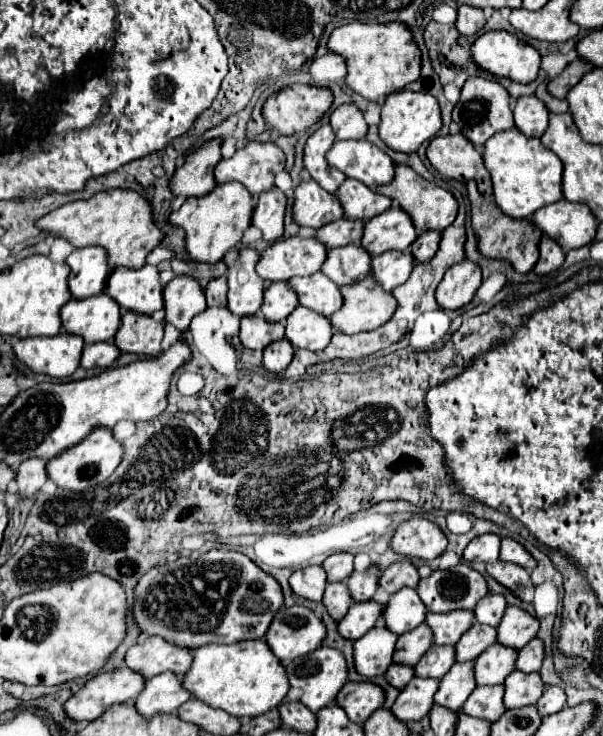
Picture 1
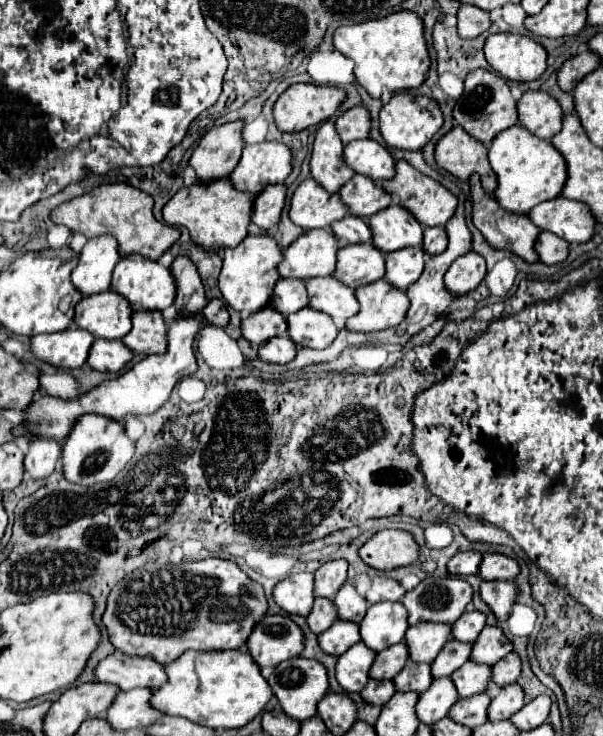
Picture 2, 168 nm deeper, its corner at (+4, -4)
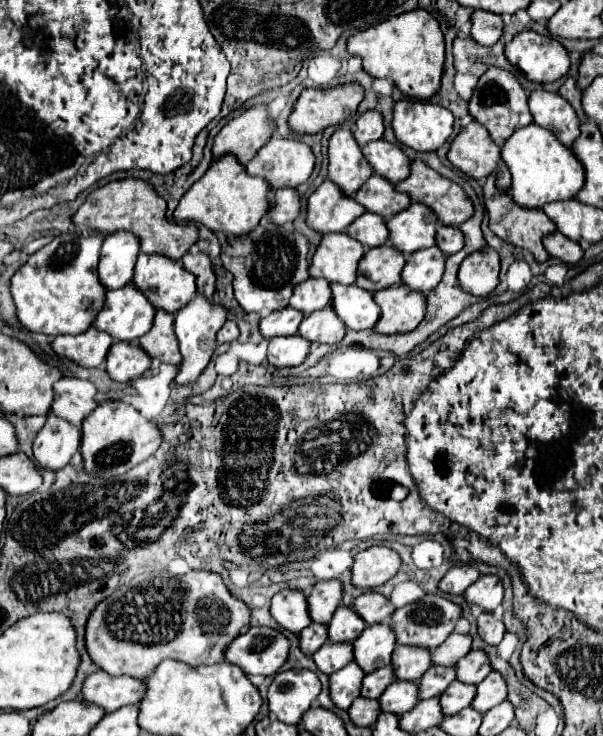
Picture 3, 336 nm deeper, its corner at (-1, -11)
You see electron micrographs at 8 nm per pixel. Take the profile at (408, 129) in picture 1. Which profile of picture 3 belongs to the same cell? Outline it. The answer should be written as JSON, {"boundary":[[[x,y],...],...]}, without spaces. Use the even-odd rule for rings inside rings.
{"boundary":[[[402,98],[394,106],[392,128],[402,144],[418,152],[432,152],[450,138],[452,120],[452,112],[440,104]]]}

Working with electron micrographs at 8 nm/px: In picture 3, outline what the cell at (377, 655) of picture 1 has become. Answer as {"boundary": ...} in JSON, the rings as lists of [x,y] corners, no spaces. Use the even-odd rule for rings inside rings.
{"boundary":[[[348,664],[342,670],[330,674],[330,698],[336,708],[348,710],[350,704],[360,696],[360,680],[364,672],[356,668],[356,664]]]}

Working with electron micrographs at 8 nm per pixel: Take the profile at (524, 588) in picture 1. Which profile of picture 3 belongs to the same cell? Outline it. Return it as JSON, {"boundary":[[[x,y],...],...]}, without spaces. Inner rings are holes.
{"boundary":[[[480,614],[478,616],[478,636],[488,644],[488,646],[498,646],[506,628],[502,620],[496,620],[492,614]]]}

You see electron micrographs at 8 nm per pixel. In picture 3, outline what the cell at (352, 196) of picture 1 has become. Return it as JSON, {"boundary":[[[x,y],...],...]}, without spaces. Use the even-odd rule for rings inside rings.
{"boundary":[[[372,174],[366,184],[354,194],[354,200],[358,204],[362,204],[366,210],[370,212],[384,212],[386,218],[390,218],[392,214],[398,214],[400,210],[406,210],[410,206],[410,196],[404,192],[398,192],[386,178]]]}

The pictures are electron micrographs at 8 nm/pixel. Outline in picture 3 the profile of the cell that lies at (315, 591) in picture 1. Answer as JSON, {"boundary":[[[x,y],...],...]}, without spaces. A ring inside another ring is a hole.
{"boundary":[[[282,590],[272,598],[272,618],[278,622],[278,626],[292,634],[298,634],[310,624],[308,604],[304,604],[304,596],[306,592],[300,590]]]}

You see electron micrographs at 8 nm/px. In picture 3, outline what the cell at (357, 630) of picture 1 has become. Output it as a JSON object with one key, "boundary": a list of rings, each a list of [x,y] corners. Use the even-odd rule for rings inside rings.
{"boundary":[[[324,644],[314,656],[312,656],[316,668],[324,674],[332,674],[340,668],[344,668],[348,662],[352,662],[352,644]]]}

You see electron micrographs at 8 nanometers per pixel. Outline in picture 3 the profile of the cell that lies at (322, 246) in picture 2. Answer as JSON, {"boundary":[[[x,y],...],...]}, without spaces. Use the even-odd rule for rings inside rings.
{"boundary":[[[324,234],[314,252],[310,276],[326,278],[338,284],[354,284],[358,262],[366,248],[348,234]]]}

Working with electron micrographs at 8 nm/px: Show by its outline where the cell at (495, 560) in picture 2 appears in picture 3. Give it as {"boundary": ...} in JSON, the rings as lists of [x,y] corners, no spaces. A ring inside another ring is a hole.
{"boundary":[[[480,576],[462,596],[470,608],[480,606],[484,612],[494,612],[502,602],[502,584],[496,576]]]}

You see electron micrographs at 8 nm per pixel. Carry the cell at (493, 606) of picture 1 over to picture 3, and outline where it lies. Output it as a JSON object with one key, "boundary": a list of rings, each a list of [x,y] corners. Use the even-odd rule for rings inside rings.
{"boundary":[[[468,634],[448,636],[448,640],[444,640],[444,644],[440,644],[440,648],[432,650],[432,664],[454,666],[462,656],[466,656],[470,652],[470,644],[472,644],[472,638]]]}

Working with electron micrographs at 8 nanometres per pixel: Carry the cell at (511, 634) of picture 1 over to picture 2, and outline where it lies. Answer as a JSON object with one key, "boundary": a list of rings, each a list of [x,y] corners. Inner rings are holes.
{"boundary":[[[487,625],[483,633],[477,637],[477,641],[473,643],[471,661],[495,665],[501,657],[505,657],[511,651],[513,651],[513,643],[507,639],[503,629],[497,625]]]}

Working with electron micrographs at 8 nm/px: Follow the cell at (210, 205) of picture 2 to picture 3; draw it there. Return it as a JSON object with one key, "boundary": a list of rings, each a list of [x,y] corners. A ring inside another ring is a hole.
{"boundary":[[[224,154],[214,160],[206,174],[192,184],[180,198],[174,218],[180,222],[196,222],[212,232],[226,232],[234,236],[248,234],[270,208],[270,186],[260,176],[250,176],[234,154]]]}

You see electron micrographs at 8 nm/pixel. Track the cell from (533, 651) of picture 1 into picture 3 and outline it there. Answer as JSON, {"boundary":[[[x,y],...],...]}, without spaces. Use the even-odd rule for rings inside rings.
{"boundary":[[[490,672],[486,676],[486,680],[482,680],[476,686],[476,696],[474,696],[474,700],[472,700],[470,706],[474,706],[476,712],[486,714],[490,708],[494,708],[500,702],[504,702],[506,694],[508,694],[508,690],[506,690],[504,678],[498,672]]]}

